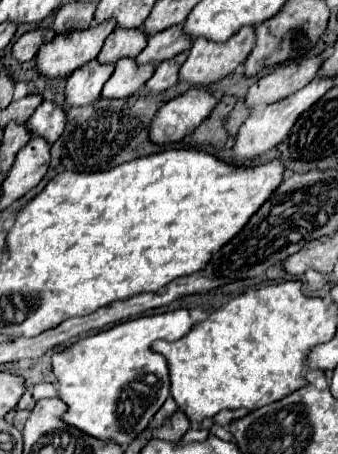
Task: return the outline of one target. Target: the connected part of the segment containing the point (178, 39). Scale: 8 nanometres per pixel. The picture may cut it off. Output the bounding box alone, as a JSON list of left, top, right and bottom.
[134,26,192,64]

